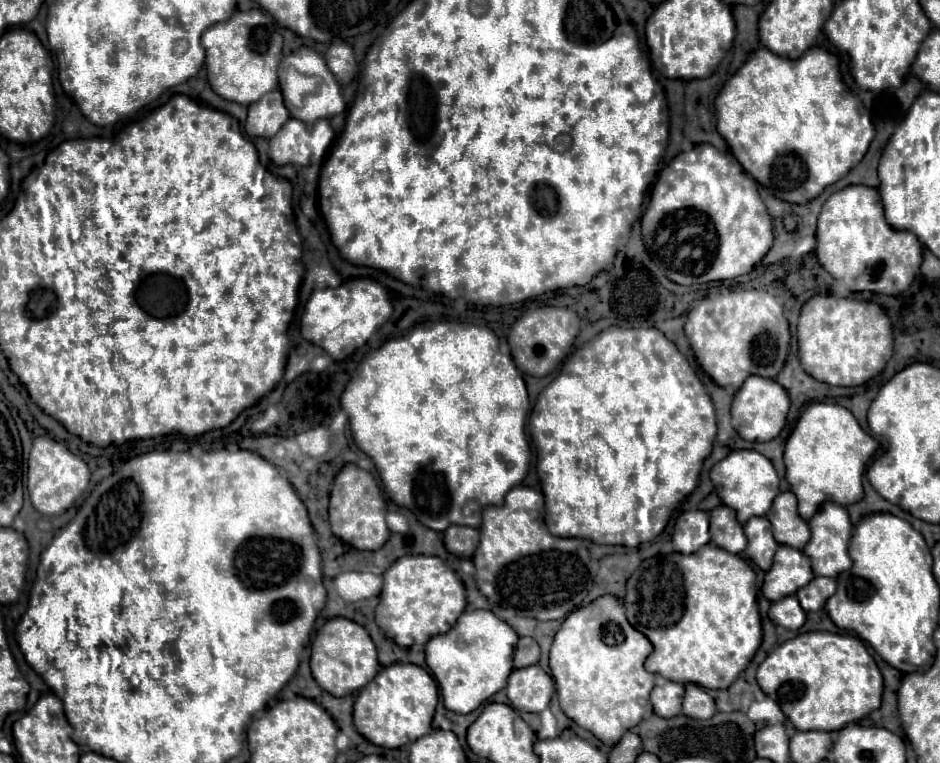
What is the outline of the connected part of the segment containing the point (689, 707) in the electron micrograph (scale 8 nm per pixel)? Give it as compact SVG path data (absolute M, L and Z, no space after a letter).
M688 683L682 703L682 713L692 719L708 719L716 713L716 705L714 699L702 687Z

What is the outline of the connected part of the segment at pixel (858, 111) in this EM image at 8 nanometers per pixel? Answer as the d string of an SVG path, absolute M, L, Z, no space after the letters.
M760 47L736 71L736 75L726 81L714 105L718 115L718 133L726 139L732 155L744 171L766 189L780 191L772 195L788 203L808 203L828 185L842 179L862 161L875 135L870 116L864 113L858 97L842 81L838 55L822 47L812 47L798 59L784 59L770 49Z

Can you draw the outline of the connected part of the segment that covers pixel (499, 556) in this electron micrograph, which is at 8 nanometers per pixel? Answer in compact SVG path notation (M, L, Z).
M524 485L510 489L502 505L486 505L480 527L480 545L472 561L476 567L476 585L488 597L490 603L514 609L518 615L524 617L548 621L548 619L564 619L572 609L580 607L582 599L592 589L592 573L586 541L574 537L564 539L550 535L544 525L542 505L544 495Z

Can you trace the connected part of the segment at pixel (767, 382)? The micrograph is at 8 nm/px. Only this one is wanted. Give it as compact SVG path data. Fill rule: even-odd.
M748 377L732 401L732 425L746 441L772 441L780 435L788 409L790 399L780 383L766 377Z

